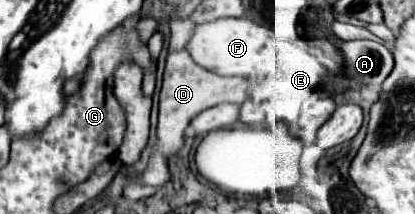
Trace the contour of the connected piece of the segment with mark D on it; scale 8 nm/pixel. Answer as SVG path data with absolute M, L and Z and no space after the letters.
M181 50L173 52L167 56L167 66L163 74L163 88L159 94L159 124L157 124L157 148L149 160L149 166L139 174L141 184L151 184L151 186L163 186L169 180L169 168L167 168L167 158L177 154L177 150L183 146L183 130L189 126L193 116L197 116L201 110L207 110L211 106L231 102L231 104L243 104L246 100L259 103L259 100L251 98L251 88L257 86L257 81L241 76L219 76L213 74L201 66L197 66L191 56Z

